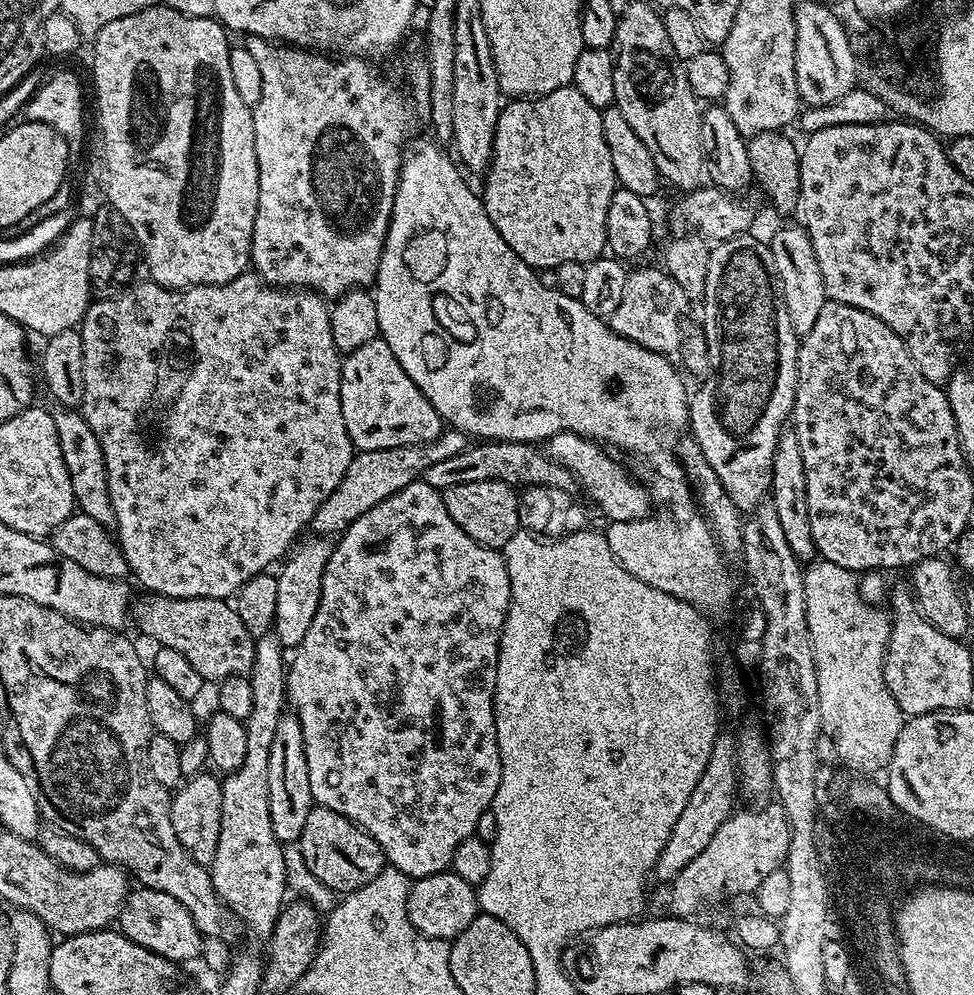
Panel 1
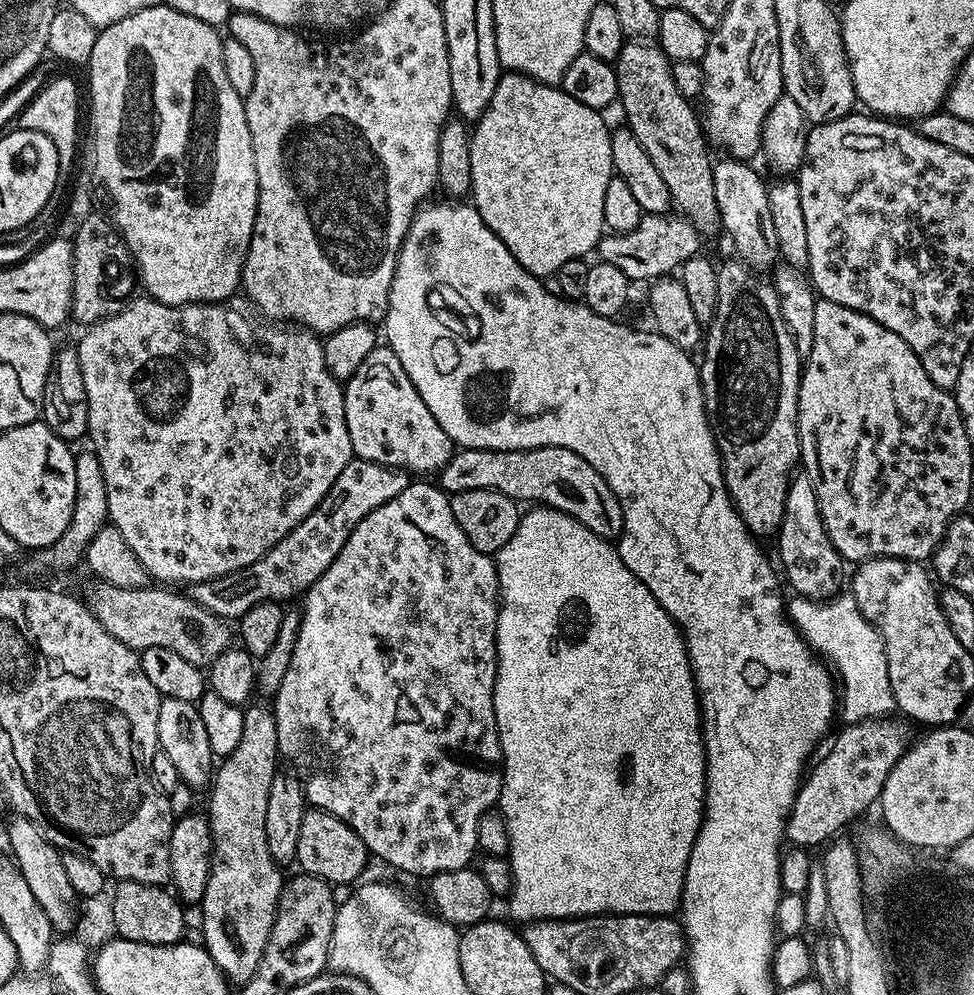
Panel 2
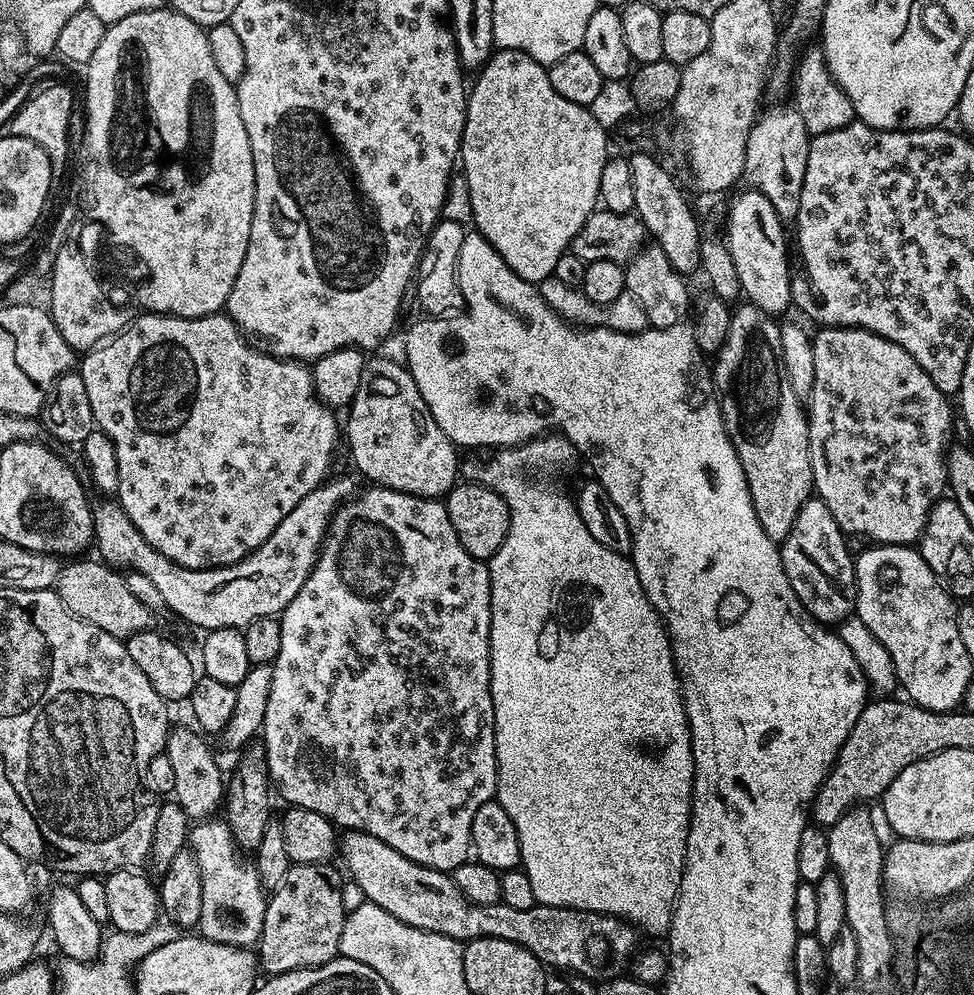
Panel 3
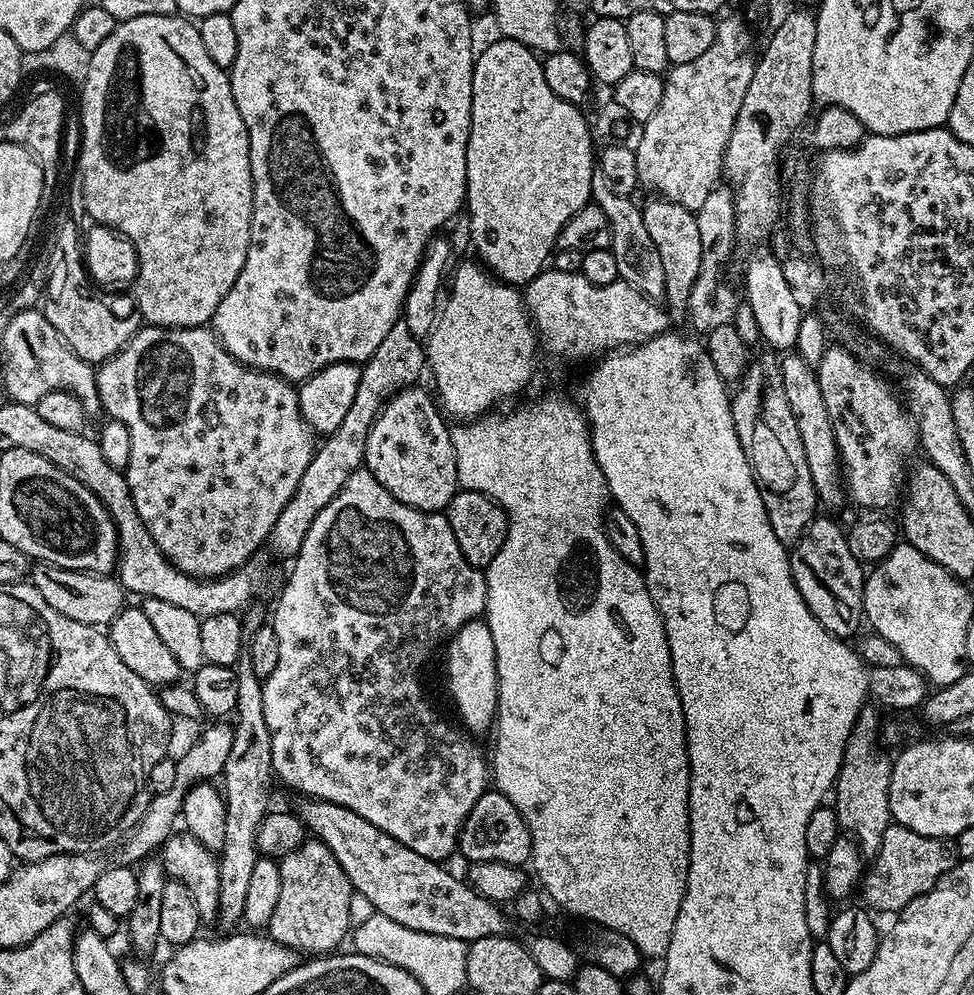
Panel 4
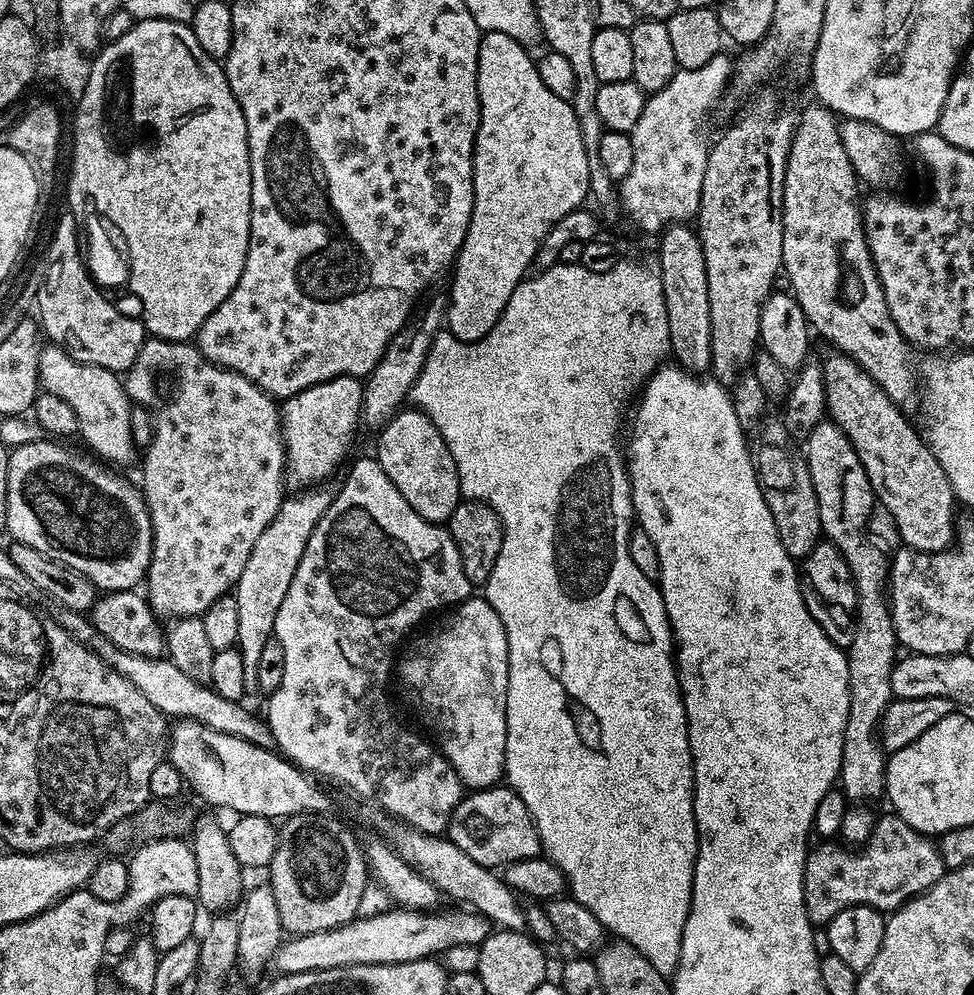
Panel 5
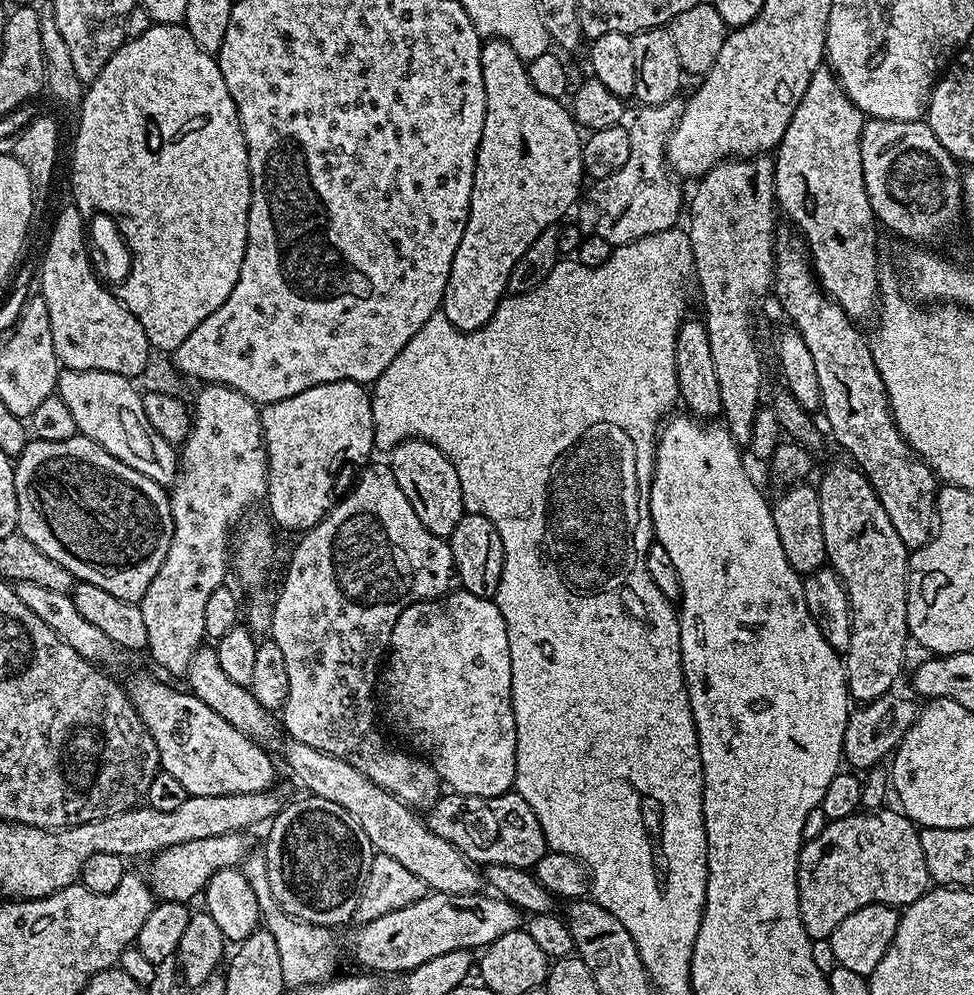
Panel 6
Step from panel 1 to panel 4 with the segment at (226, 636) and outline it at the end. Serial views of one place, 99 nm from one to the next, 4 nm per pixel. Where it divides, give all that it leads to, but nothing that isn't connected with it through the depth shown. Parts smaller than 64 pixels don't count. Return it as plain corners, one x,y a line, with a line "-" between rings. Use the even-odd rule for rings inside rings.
36,562
30,568
30,583
42,598
46,598
46,602
50,602
50,606
54,606
54,610
58,610
58,614
66,614
66,618
74,618
74,622
82,622
86,626
107,626
126,606
124,587
112,574

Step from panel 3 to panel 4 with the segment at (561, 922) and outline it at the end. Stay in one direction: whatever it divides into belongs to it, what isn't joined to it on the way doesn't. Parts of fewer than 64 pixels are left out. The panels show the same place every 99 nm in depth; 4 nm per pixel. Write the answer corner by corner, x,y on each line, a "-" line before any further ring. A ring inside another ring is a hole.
304,798
299,801
298,815
304,823
305,829
315,839
321,840
327,846
334,858
338,858
338,866
346,870
346,878
350,878
353,889
360,892
373,904
375,911
412,931
426,934
445,935
446,938
462,939
467,942
478,938
503,936
509,931
508,920
504,917
505,909
501,905
482,898
482,894
474,891
463,879
460,880
452,872
444,869
443,863
426,858
422,854
414,854
410,846
402,846
398,838
390,838
374,822
366,822
354,810
346,810
346,806
338,806
334,802

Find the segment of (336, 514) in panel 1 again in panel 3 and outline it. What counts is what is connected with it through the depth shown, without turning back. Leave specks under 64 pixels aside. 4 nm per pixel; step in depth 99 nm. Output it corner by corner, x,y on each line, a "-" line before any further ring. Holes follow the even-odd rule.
340,476
337,480
331,480
321,484
310,494
306,494
306,498
302,498
302,502
298,502
298,506
294,506
294,510
290,510
290,514
286,514
286,518
282,518
282,522
276,527
274,534
270,534
270,538
266,538
266,542
262,542
260,548
253,550
249,556
242,557
236,564
221,564
219,568
194,568
176,564
158,550
154,550
154,546
150,546
150,542
146,542
146,538
142,538
142,534
136,529
134,522
130,522
130,518
116,502
104,504
101,508
95,509
92,518
94,548
100,551
98,556
103,563
117,570
137,572
143,577
150,578
152,585
155,585
161,595
161,605
165,609
168,607
174,615
181,616
186,623
193,624
194,627
200,628
199,630
214,628
243,630
250,622
254,622
258,618
279,617
284,608
290,606
290,602
294,602
294,594
298,594
298,590
302,590
306,578
314,570
316,560
320,556
320,549
324,546
324,538
328,535
328,525
332,523
332,517
336,515
341,504
349,498
355,497
358,492
355,482
348,476

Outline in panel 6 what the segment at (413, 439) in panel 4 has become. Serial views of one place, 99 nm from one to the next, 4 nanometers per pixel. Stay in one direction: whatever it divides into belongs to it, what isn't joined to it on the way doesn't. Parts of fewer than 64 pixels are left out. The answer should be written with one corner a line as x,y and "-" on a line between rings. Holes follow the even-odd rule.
404,440
397,448
392,449
390,463
398,482
398,490
402,490
402,494
406,494
406,502
414,506
418,522
422,522
422,526
430,530
430,534
447,538
465,513
458,470
454,470
450,458
446,458
446,454
438,450
438,446
425,440

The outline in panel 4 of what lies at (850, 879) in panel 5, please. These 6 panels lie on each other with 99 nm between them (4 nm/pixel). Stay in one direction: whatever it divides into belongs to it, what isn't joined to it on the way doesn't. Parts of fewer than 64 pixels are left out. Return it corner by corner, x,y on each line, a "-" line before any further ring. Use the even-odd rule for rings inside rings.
895,822
889,824
882,838
882,846
871,861
872,869
869,867
863,873
863,903
877,913
880,911
896,914
914,898
926,894
952,869
954,852
949,845
948,849
944,844
947,843
935,836
923,836

